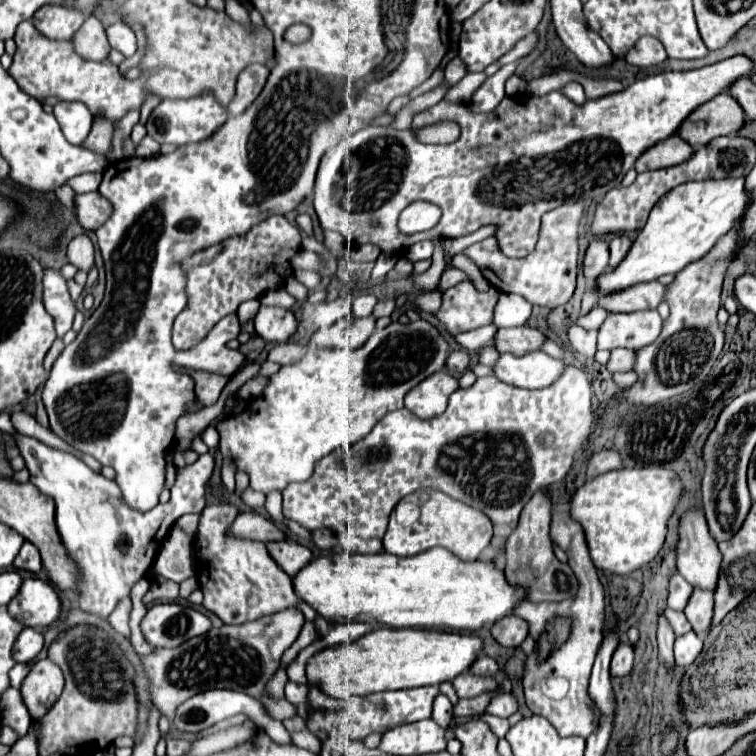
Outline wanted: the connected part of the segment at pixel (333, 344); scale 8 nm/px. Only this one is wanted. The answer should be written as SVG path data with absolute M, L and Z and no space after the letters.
M354 314L350 318L344 318L342 322L332 324L330 328L319 329L310 344L318 346L318 348L358 348L362 346L368 336L374 330L374 318L354 318Z

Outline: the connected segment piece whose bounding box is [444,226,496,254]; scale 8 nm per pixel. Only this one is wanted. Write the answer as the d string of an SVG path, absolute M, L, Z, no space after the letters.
M484 226L484 228L468 234L468 236L462 236L462 238L456 238L456 240L448 238L448 240L444 240L444 252L446 252L446 254L458 254L458 252L462 252L464 248L468 248L470 244L474 244L474 242L478 242L478 240L482 240L482 238L494 236L494 230L496 230L496 226Z

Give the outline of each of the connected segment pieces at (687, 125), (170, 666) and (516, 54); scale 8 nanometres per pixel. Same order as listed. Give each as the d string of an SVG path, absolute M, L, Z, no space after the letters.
M722 92L710 102L702 104L702 108L694 110L686 122L678 128L678 134L694 148L708 144L718 136L730 136L744 126L744 110L738 102Z
M292 606L278 614L266 616L264 626L222 626L212 628L210 634L190 638L176 648L154 648L152 654L140 656L144 672L150 680L150 700L172 722L174 710L186 702L186 698L192 698L194 694L206 690L226 688L258 698L266 706L268 716L274 720L284 722L288 718L294 718L296 706L292 702L286 702L286 698L272 698L266 690L266 684L280 668L282 654L298 638L302 624L304 614Z
M532 32L532 34L528 34L526 38L522 38L508 54L504 54L502 58L498 58L496 60L496 64L498 64L498 68L502 68L502 66L506 66L508 62L514 62L514 60L518 60L518 58L522 58L522 56L526 56L534 46L536 46L536 40L538 40L538 36L536 36L536 32Z

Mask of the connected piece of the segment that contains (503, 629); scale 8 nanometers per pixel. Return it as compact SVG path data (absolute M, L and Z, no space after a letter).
M510 614L510 616L502 618L500 622L496 622L490 632L496 638L496 642L500 642L502 646L516 648L528 636L528 622L516 614Z

